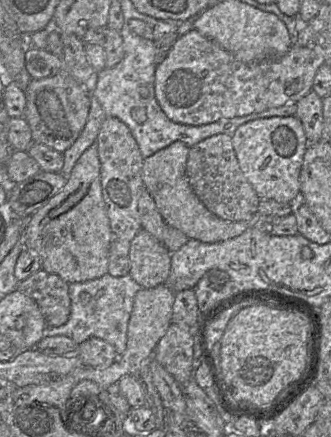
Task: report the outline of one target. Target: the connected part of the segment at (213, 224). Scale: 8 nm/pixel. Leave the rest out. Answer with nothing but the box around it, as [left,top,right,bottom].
[142,141,250,243]

